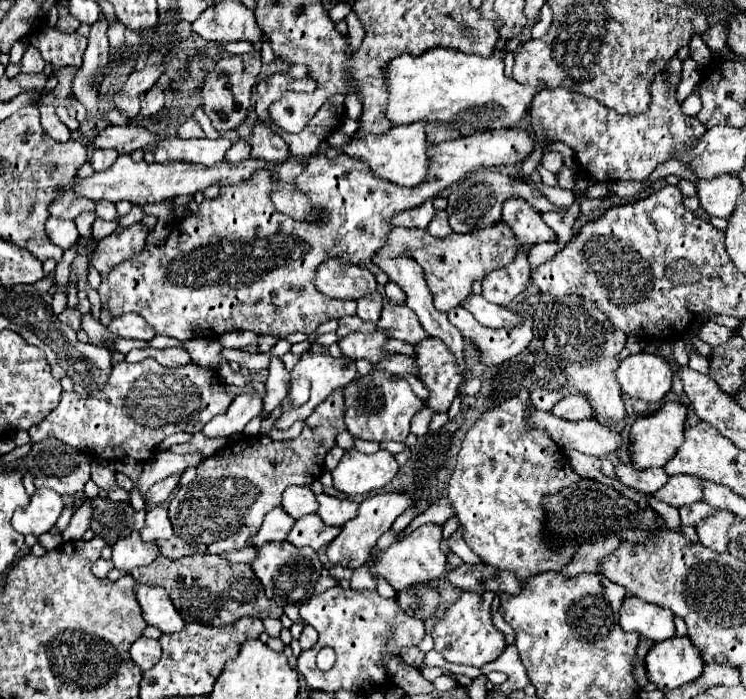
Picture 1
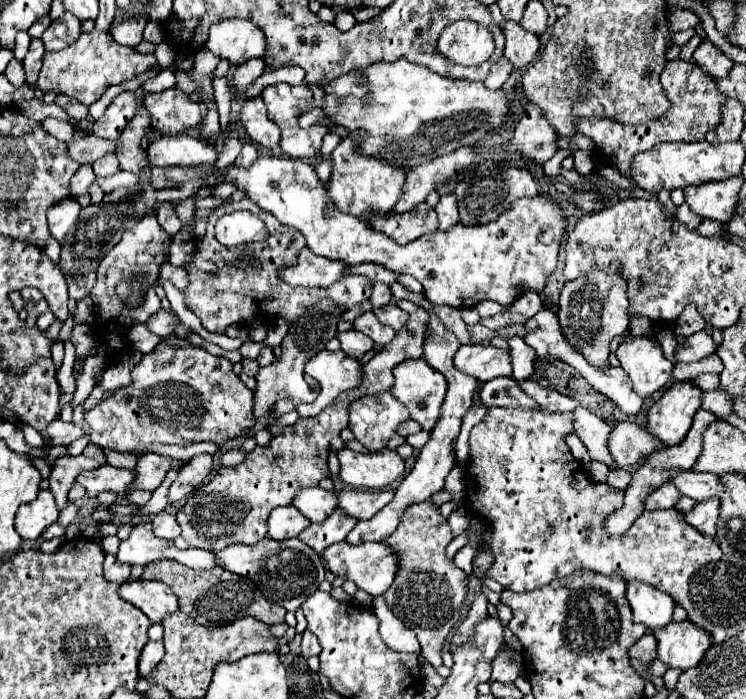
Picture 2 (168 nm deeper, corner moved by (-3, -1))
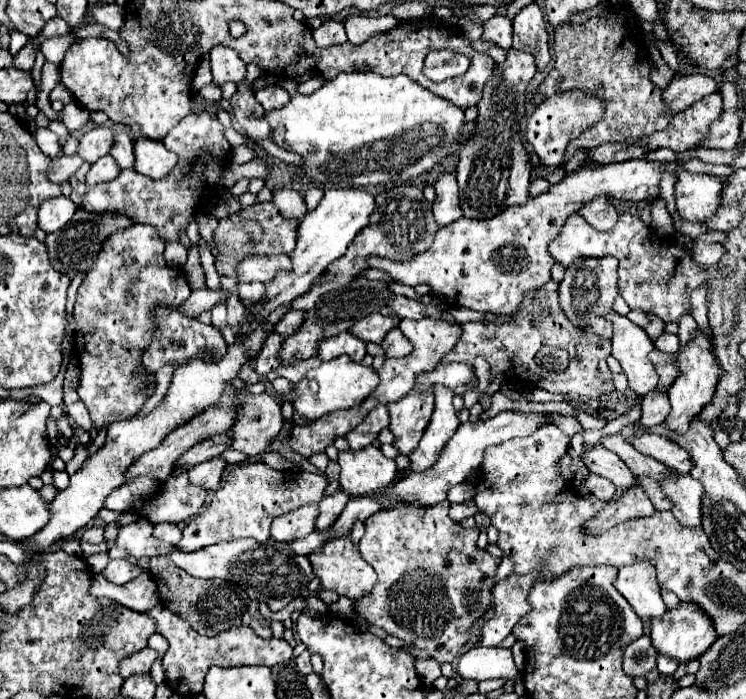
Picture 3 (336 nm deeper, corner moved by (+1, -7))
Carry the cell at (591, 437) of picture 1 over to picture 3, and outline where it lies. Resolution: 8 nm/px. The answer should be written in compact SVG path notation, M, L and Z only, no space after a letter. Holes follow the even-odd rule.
M644 434L632 440L634 448L640 450L646 456L652 456L654 460L660 460L662 464L674 468L680 474L690 472L690 454L678 446L676 442L656 436L656 434Z

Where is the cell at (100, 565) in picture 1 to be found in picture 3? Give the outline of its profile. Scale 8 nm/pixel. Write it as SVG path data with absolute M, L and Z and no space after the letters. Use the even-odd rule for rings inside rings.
M112 560L102 574L106 580L110 580L114 584L126 584L126 582L134 580L136 576L140 576L140 572L142 570L134 564L130 564L128 560Z

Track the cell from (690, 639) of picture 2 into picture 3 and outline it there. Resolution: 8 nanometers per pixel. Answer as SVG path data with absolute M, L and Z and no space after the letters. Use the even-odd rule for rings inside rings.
M680 602L674 610L666 610L666 616L662 616L662 620L650 622L650 638L652 638L652 646L660 654L672 656L678 662L682 662L682 660L692 660L704 654L710 648L710 644L718 638L718 634L714 632L714 626L710 624L710 616L706 616L696 604Z

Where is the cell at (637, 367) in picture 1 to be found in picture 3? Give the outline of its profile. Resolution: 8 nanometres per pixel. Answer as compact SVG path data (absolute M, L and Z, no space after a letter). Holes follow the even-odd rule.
M618 312L606 314L606 320L610 320L614 326L612 356L622 364L630 388L638 396L648 394L658 384L658 374L648 358L648 354L654 350L652 340L640 326Z

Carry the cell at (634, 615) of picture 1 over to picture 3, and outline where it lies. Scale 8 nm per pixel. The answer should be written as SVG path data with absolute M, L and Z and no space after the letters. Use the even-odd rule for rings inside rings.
M646 560L618 568L618 578L614 580L614 586L630 602L640 618L652 620L660 618L666 612L660 596L660 586L656 582L656 572L652 564L646 564Z

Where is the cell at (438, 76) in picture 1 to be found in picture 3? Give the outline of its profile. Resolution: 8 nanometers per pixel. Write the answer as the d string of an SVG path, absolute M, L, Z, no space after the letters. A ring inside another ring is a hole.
M350 72L338 74L326 80L322 88L312 94L290 96L290 102L274 112L264 114L272 132L278 124L284 126L284 144L288 152L302 158L300 168L304 176L316 184L332 186L378 186L396 184L402 180L412 180L428 170L432 170L446 154L456 148L456 136L464 126L464 112L444 98L434 96L420 84L412 82L408 76L378 76L374 72Z

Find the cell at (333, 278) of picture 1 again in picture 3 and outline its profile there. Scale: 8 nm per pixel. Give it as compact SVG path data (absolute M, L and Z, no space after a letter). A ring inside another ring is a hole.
M246 256L236 268L238 282L270 282L280 268L290 268L290 258L280 256Z

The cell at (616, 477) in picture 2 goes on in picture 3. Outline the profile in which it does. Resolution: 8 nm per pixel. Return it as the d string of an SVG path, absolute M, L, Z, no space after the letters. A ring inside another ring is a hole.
M590 472L590 474L586 476L584 484L586 484L586 488L590 490L590 494L592 494L592 496L596 496L596 498L600 498L600 500L610 502L610 500L614 498L616 486L614 486L614 484L610 484L610 480L606 480L606 478L598 476L598 474L592 474L592 472Z

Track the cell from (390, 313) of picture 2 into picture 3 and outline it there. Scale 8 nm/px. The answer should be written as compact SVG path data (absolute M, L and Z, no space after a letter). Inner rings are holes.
M372 314L372 316L366 316L366 318L358 320L358 324L350 326L350 334L358 336L358 338L364 340L364 342L382 344L384 336L386 336L394 326L396 326L394 318L382 316L382 314Z

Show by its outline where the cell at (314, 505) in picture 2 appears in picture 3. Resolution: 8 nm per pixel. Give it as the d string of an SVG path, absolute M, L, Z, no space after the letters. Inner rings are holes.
M338 490L332 496L324 496L322 502L318 504L320 506L320 516L316 518L316 530L330 528L334 524L334 520L340 516L340 512L344 510L348 500L350 500L350 496L342 490Z

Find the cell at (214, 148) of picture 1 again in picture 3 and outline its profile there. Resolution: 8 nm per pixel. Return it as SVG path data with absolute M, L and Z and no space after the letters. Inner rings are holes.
M146 136L134 138L134 152L136 152L134 170L144 176L150 176L154 180L164 178L178 162L176 154L168 152L162 142L150 140Z

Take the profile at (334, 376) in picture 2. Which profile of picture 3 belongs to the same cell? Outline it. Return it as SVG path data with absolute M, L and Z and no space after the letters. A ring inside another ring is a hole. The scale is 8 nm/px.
M340 356L334 360L322 362L318 368L314 368L306 374L306 378L296 386L298 400L294 402L294 408L308 420L320 418L324 414L330 414L336 410L344 410L344 408L336 408L336 406L352 406L354 408L354 406L362 404L362 400L366 400L366 396L370 396L370 392L378 386L378 380L380 380L378 372L372 366L364 366L362 362L352 362L348 356ZM312 380L318 384L316 394L308 386Z

